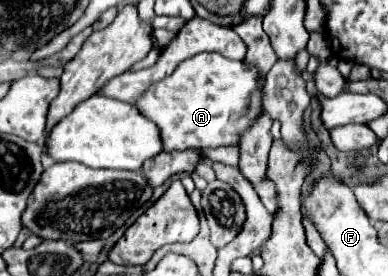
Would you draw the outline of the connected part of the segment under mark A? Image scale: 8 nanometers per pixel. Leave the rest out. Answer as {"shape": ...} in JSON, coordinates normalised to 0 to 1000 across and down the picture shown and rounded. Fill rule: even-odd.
{"shape":[[[559,188],[508,196],[472,217],[446,268],[379,319],[379,333],[348,362],[348,384],[410,464],[425,551],[595,529],[616,522],[621,486],[678,406],[662,275],[662,254],[642,246],[631,225],[575,210]]]}

